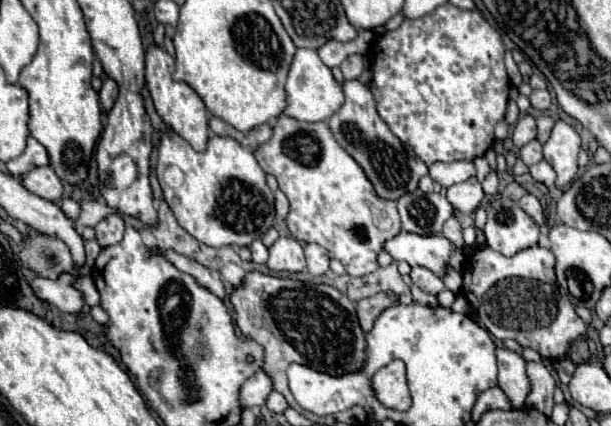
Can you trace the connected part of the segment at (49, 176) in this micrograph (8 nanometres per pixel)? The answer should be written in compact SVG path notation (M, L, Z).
M51 166L33 168L31 172L27 172L23 176L23 186L29 192L33 192L45 200L51 200L51 202L57 202L63 196L63 182L59 180L59 176L55 174L55 170Z

